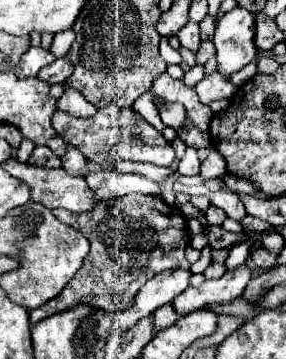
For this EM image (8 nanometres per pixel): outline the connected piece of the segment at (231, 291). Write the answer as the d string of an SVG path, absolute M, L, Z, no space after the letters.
M241 266L237 270L225 272L217 280L205 280L199 288L189 286L183 294L179 294L173 302L173 310L177 314L189 314L191 310L201 310L213 304L229 304L239 294L243 294L247 282L251 280L251 270Z

